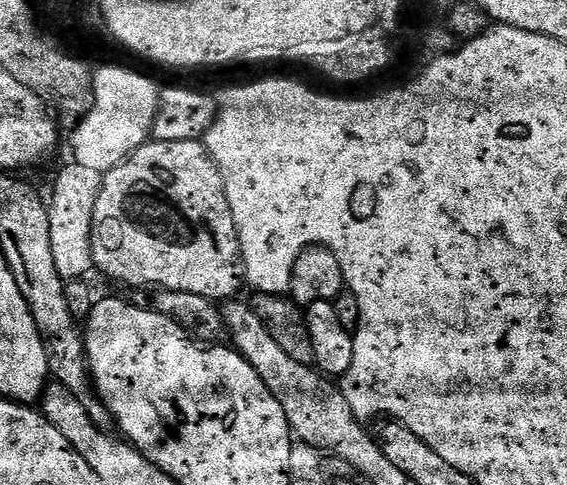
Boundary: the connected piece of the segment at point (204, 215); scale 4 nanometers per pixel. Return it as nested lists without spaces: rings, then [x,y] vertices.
[[[154,139],[146,142],[143,147],[138,147],[124,162],[103,174],[100,197],[96,197],[96,205],[92,213],[92,257],[94,266],[99,272],[102,270],[108,278],[115,279],[118,283],[127,283],[127,288],[130,289],[163,287],[164,289],[176,289],[180,293],[197,293],[199,297],[208,297],[215,301],[233,299],[239,294],[238,290],[244,287],[244,272],[238,230],[232,221],[232,211],[228,205],[222,174],[218,172],[214,158],[206,151],[205,142],[197,139],[188,141]]]

